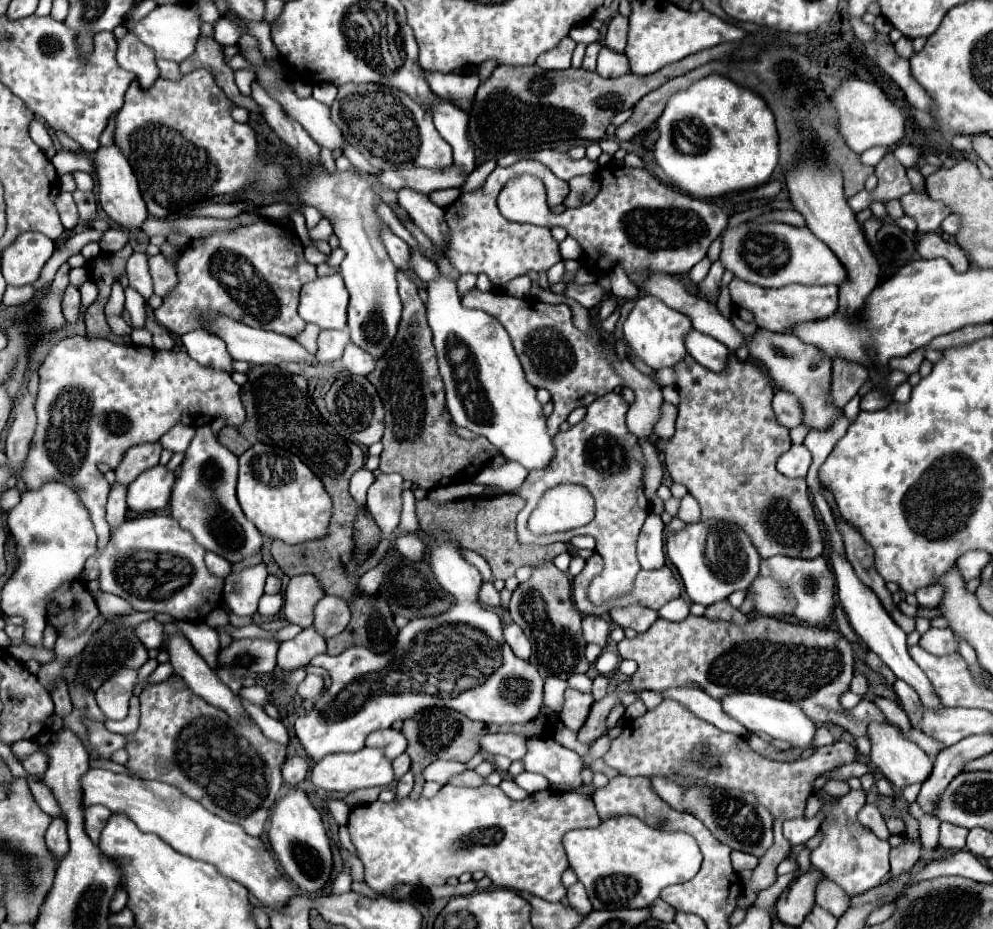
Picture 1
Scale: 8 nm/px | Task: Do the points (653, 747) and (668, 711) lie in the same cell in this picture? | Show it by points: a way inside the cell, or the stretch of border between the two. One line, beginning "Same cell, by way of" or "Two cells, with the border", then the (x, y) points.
Same cell, by way of (648, 739)

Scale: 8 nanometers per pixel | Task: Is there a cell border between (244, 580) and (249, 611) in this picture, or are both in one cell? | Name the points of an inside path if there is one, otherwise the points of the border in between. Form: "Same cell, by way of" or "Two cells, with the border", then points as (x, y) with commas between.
Same cell, by way of (248, 610)

